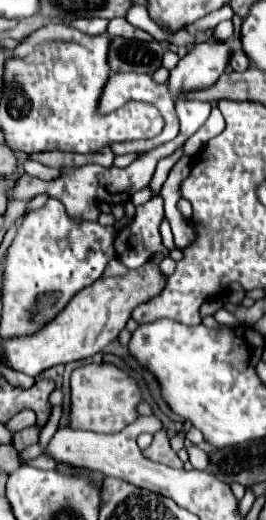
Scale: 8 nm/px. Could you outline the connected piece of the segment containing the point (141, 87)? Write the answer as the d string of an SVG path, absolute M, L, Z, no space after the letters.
M110 74L110 78L106 80L106 88L102 88L102 98L100 98L100 102L98 102L98 112L108 114L108 112L124 106L124 104L130 102L130 100L142 100L142 102L154 104L154 106L162 112L166 126L164 126L162 134L156 136L156 138L152 138L152 140L111 143L110 148L114 150L116 156L128 154L128 152L146 152L146 150L152 150L154 146L160 146L160 144L172 140L172 138L178 134L178 116L176 116L176 112L174 112L174 100L172 100L172 96L170 96L170 90L168 90L166 84L156 84L156 82L152 80L152 76L144 76L144 74Z

